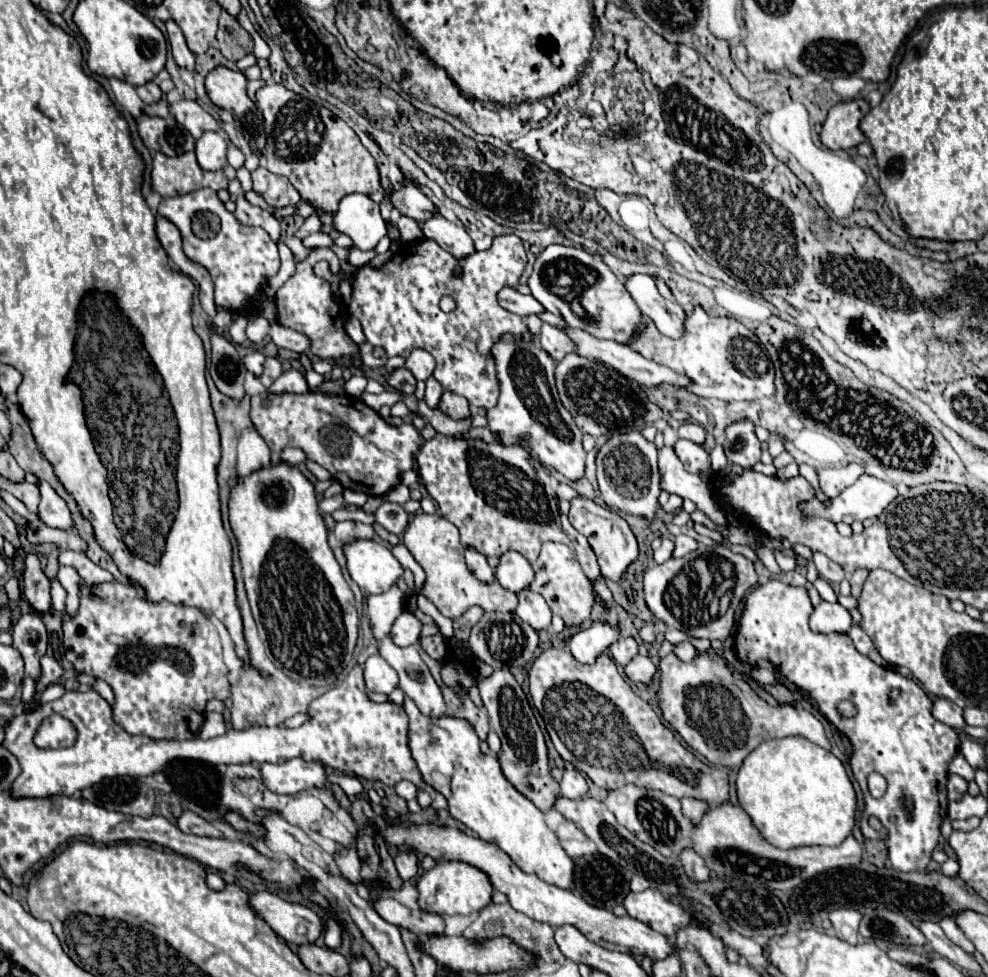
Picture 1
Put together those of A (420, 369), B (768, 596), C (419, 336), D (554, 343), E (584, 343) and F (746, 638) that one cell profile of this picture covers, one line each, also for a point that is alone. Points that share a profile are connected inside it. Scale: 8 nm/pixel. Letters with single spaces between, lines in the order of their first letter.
A
B F
C
D
E

